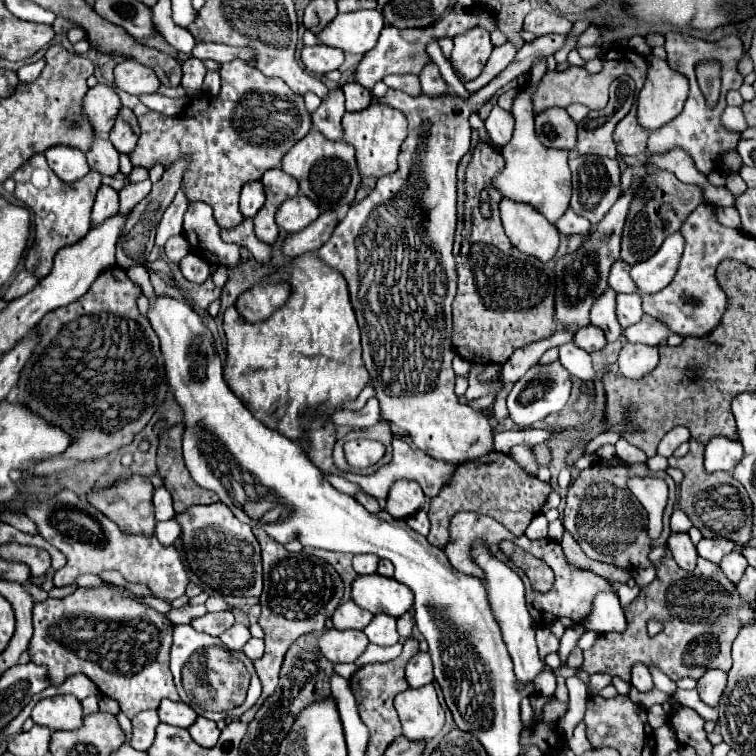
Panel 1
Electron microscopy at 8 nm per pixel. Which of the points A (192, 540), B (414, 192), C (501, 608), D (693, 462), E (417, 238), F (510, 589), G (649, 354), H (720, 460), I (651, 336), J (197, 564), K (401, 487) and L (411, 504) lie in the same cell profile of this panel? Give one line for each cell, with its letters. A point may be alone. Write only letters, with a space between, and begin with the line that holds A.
A J
B E
C F
D
G
H
I
K L

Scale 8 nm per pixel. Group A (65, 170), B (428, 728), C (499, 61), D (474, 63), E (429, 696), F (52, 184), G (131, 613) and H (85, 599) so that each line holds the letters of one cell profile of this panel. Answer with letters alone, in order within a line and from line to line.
A
B E
C
D
F
G H

